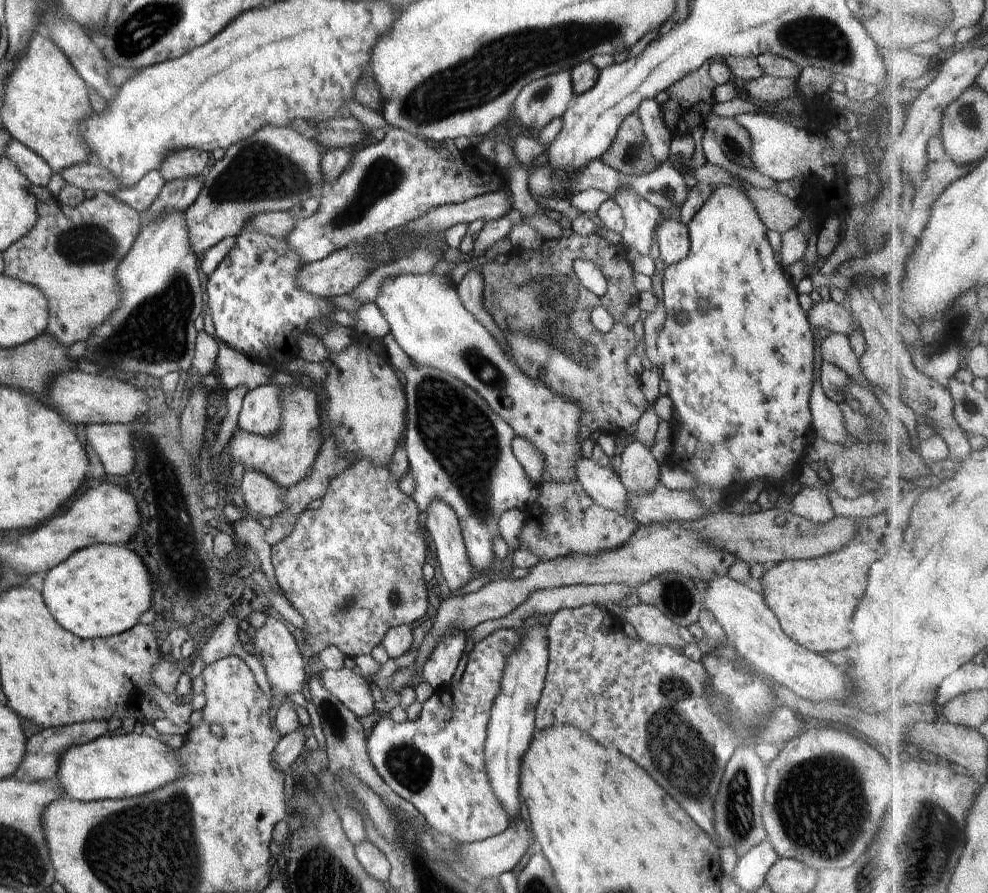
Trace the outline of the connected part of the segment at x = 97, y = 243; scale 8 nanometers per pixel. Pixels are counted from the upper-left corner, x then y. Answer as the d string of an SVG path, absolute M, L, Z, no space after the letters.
M97 192L91 199L84 199L84 201L78 206L71 207L62 204L57 198L51 198L45 203L37 202L37 213L38 220L33 226L33 229L26 235L23 236L18 242L15 242L12 246L9 246L5 251L2 252L4 259L5 269L4 274L17 278L22 282L37 286L46 295L47 301L49 302L49 321L47 329L45 330L51 337L54 337L58 342L61 342L67 347L72 346L75 342L87 341L95 330L102 326L110 318L110 315L118 310L121 303L121 286L118 284L116 278L116 269L122 262L122 259L128 254L131 249L133 242L136 240L138 233L140 232L140 223L142 221L141 214L132 209L128 203L124 203L114 195Z

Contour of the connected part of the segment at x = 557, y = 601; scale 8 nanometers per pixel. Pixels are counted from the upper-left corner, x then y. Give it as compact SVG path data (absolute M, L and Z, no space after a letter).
M570 585L567 587L556 587L553 589L536 589L518 608L514 609L508 616L504 618L494 618L494 620L485 620L474 627L473 639L482 641L488 635L498 629L516 629L522 624L526 618L530 618L533 614L554 614L560 609L575 609L584 605L606 604L606 602L619 602L633 590L626 585Z

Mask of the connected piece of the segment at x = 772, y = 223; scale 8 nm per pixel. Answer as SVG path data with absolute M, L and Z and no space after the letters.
M753 186L745 191L768 231L782 234L799 226L803 217L799 200L789 199L778 191Z

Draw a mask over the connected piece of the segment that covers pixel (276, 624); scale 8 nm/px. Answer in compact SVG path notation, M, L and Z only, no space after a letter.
M267 615L265 625L259 629L252 629L251 635L254 637L253 654L262 661L269 684L272 684L284 696L292 692L301 692L308 673L304 671L304 660L288 623Z

